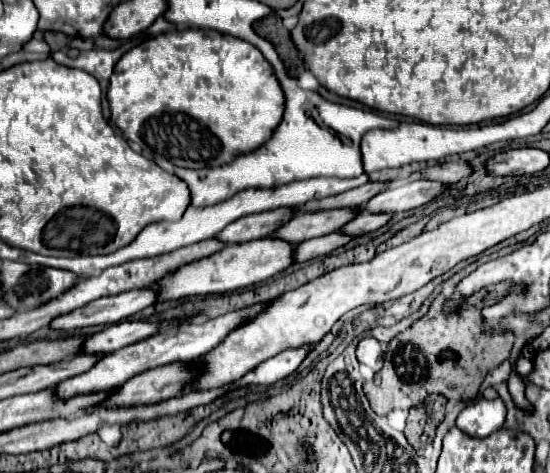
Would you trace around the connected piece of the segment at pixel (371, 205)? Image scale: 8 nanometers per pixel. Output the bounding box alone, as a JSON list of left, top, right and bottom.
[361,179,447,213]

